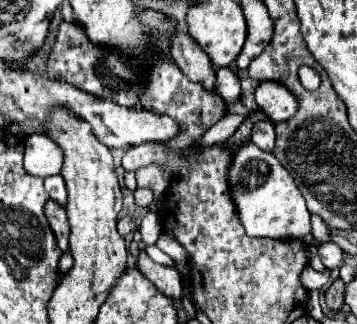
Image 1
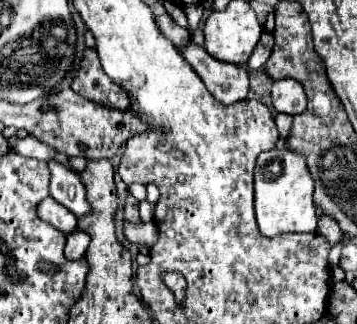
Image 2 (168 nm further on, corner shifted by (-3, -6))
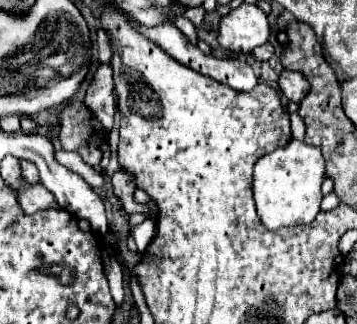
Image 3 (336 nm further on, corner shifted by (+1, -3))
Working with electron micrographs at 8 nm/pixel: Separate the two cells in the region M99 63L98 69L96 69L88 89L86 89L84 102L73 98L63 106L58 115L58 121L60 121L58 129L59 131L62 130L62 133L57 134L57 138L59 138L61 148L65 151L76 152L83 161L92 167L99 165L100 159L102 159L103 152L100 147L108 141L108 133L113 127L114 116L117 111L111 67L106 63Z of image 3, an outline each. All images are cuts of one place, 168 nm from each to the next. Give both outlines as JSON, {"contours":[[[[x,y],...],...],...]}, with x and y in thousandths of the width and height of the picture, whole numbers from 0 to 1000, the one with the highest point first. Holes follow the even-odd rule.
{"contours":[[[[277,194],[275,213],[269,213],[246,275],[241,275],[232,318],[280,370],[300,407],[308,407],[328,343],[328,312],[319,306],[317,228],[305,201]]],[[[218,306],[196,309],[162,355],[165,404],[160,414],[171,457],[213,469],[232,497],[263,515],[286,491],[286,448],[303,435],[303,410],[263,349]]]]}

